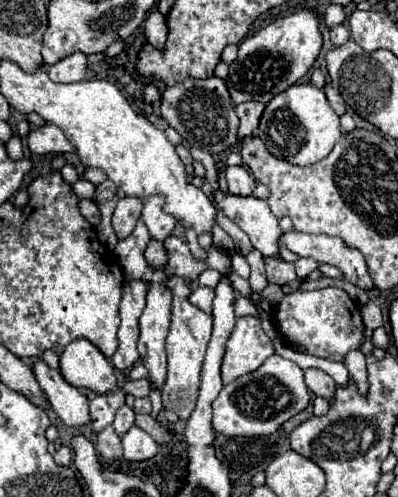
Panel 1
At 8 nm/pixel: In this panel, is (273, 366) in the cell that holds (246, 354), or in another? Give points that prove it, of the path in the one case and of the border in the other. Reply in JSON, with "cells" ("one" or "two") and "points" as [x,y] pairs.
{"cells":"two","points":[[224,385],[236,381],[242,375],[252,373],[268,357],[275,354]]}

